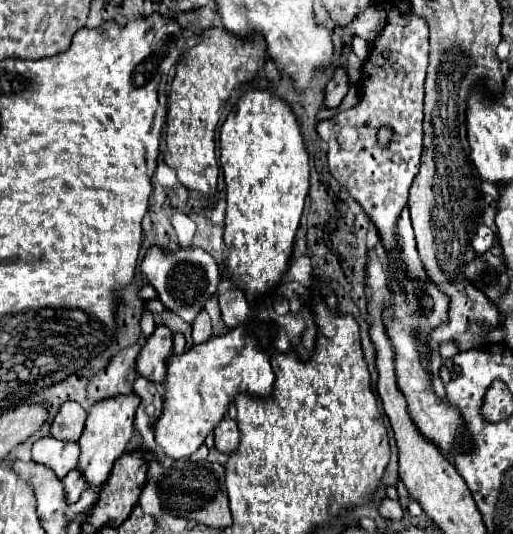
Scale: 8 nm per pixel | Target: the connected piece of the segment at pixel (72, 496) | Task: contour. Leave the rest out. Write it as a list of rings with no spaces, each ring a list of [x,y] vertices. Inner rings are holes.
[[[78,470],[68,472],[68,476],[64,476],[62,484],[64,484],[64,494],[66,494],[66,502],[68,502],[68,504],[78,502],[80,494],[86,490],[84,478],[80,476],[80,472],[78,472]]]

